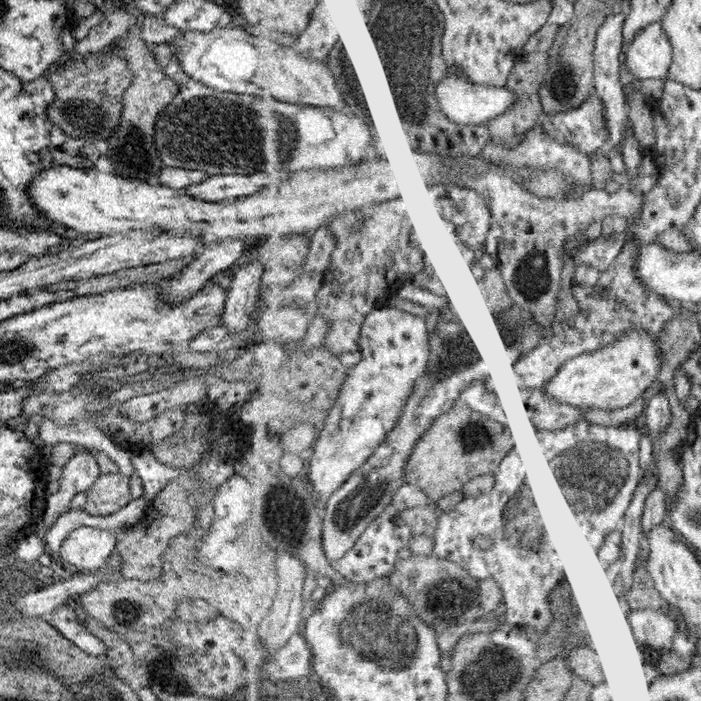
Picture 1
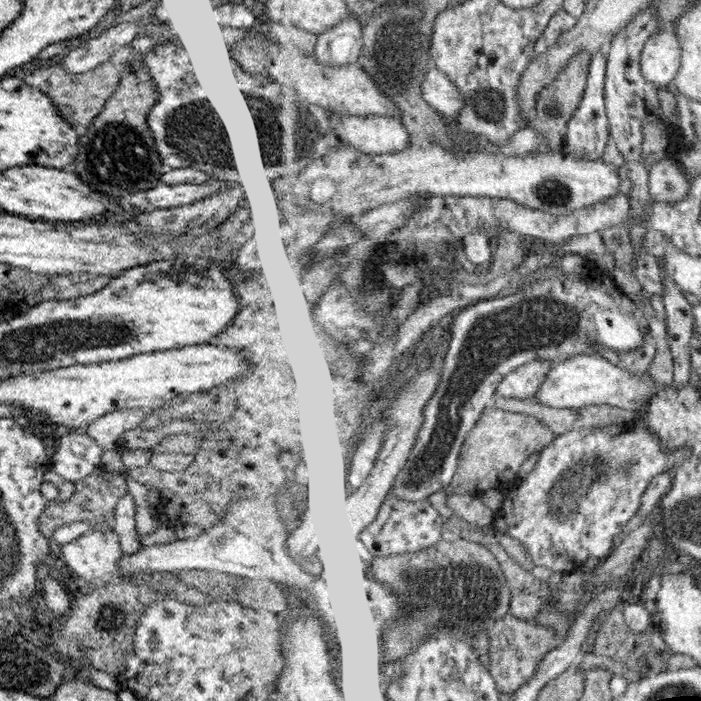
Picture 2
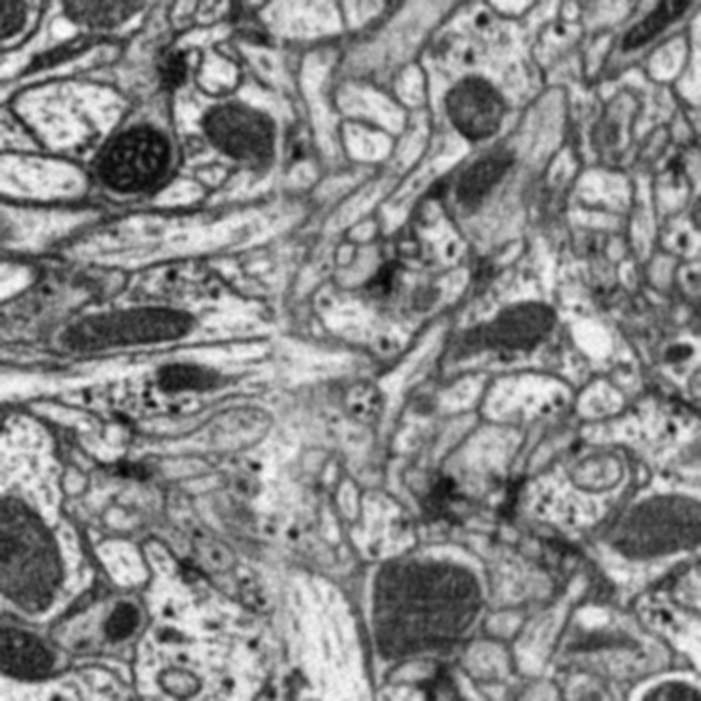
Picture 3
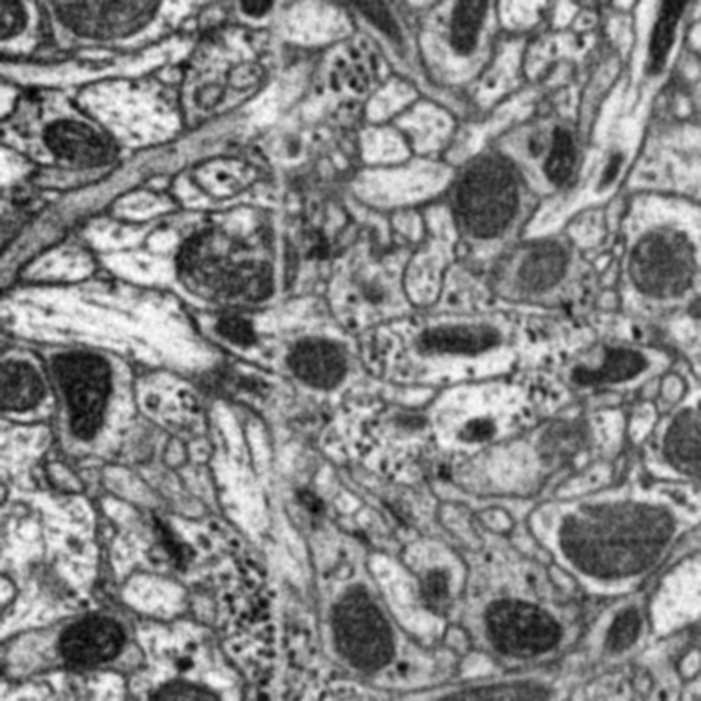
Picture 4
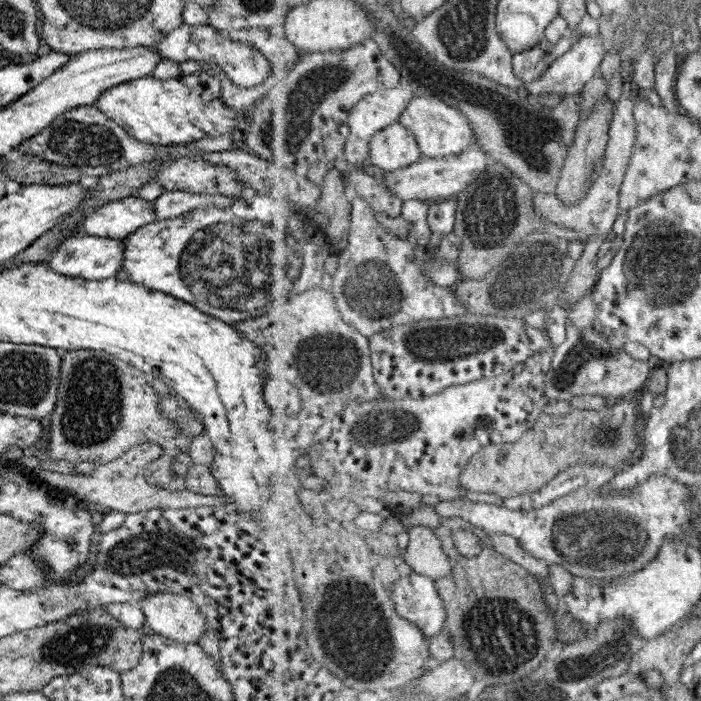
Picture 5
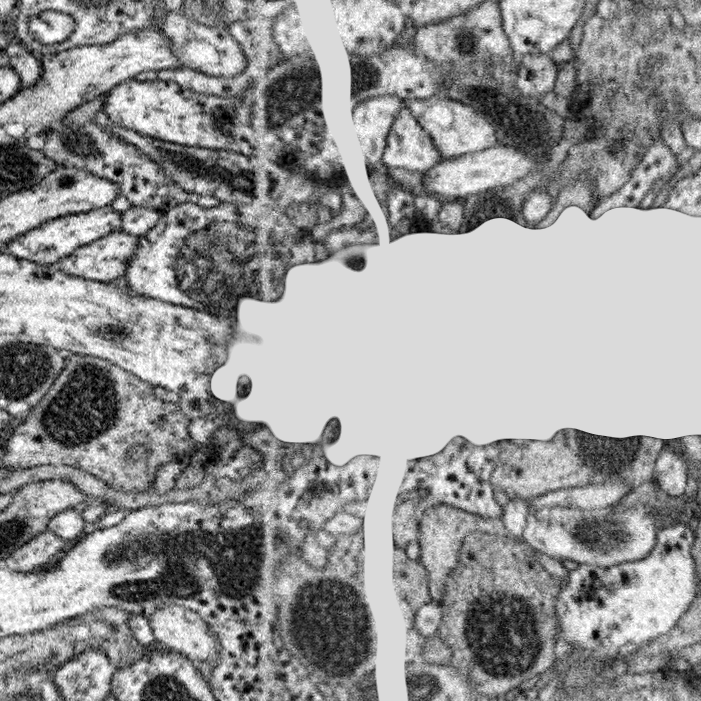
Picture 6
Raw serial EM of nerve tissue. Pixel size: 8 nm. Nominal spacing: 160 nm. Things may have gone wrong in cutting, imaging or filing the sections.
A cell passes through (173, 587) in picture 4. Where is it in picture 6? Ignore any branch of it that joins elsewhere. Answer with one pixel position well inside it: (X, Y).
(178, 628)

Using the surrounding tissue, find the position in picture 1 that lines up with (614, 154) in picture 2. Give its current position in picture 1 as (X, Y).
(615, 152)

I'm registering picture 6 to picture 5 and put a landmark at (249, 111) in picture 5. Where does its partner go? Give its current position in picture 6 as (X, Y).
(230, 113)

